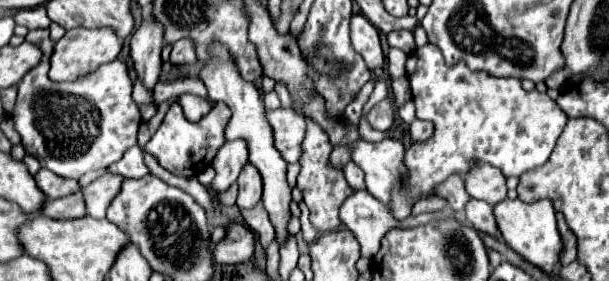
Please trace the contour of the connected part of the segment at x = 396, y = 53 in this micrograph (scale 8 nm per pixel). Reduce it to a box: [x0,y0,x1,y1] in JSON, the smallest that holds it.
[386,48,408,80]

